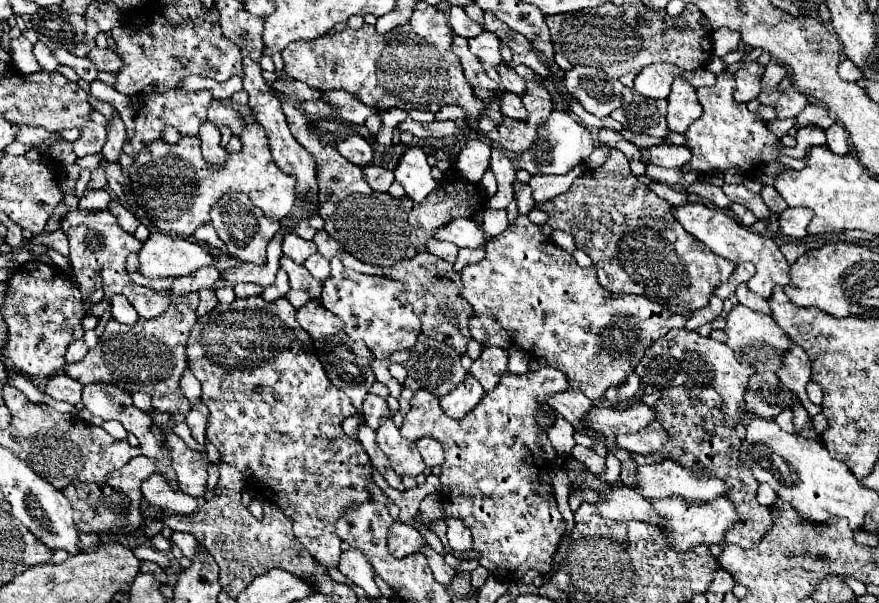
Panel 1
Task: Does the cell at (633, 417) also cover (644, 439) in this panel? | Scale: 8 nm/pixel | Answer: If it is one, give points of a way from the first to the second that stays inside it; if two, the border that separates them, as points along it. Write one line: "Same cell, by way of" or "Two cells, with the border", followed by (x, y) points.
Two cells, with the border (614, 439), (618, 435), (637, 433), (639, 432), (639, 430), (645, 429), (645, 426), (648, 426), (649, 424), (651, 424), (651, 422), (653, 422)

